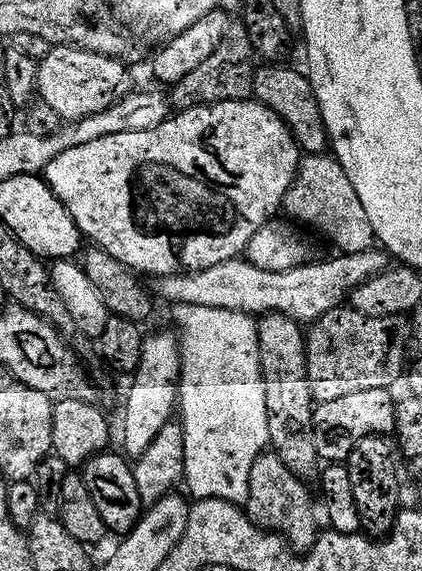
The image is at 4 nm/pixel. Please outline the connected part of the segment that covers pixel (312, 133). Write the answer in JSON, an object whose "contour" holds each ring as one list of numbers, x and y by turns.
{"contour":[[264,63,252,74,252,97,269,105,288,125,288,130,296,137,301,150,308,155,320,155,329,148,328,131,324,126,318,99,307,76,283,63]]}

